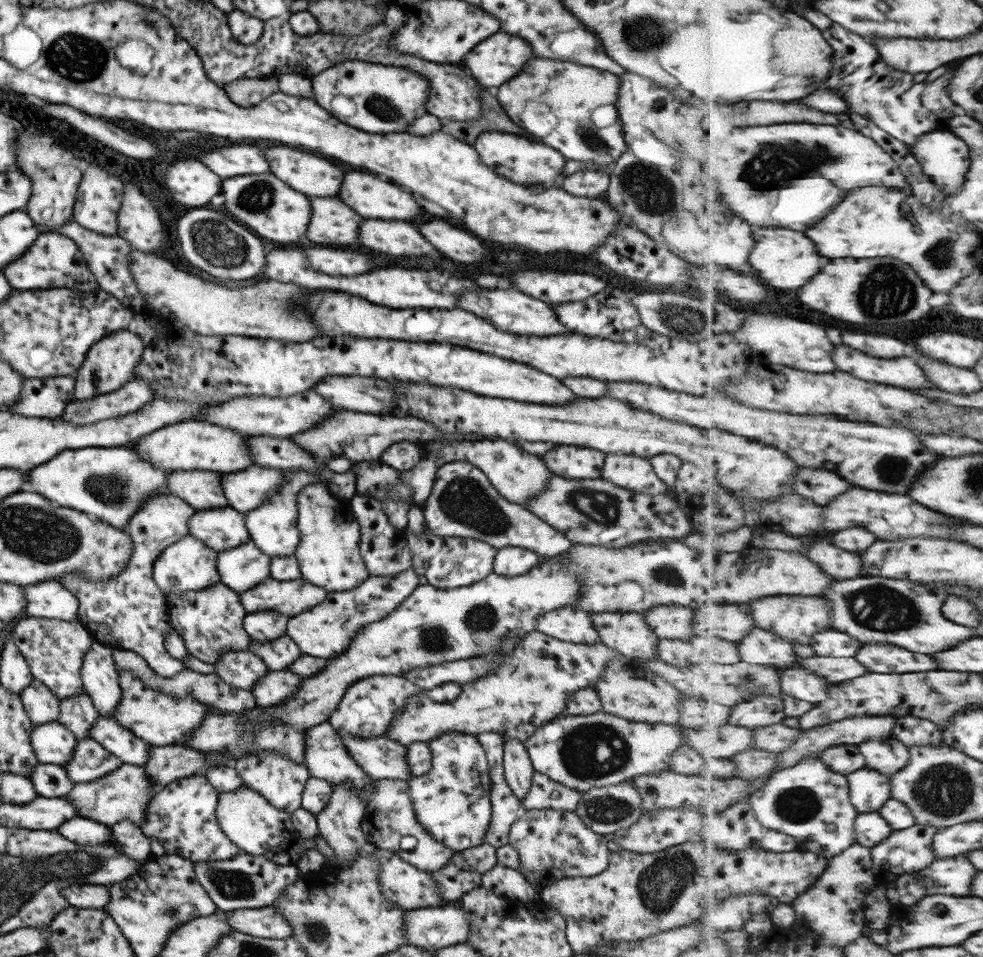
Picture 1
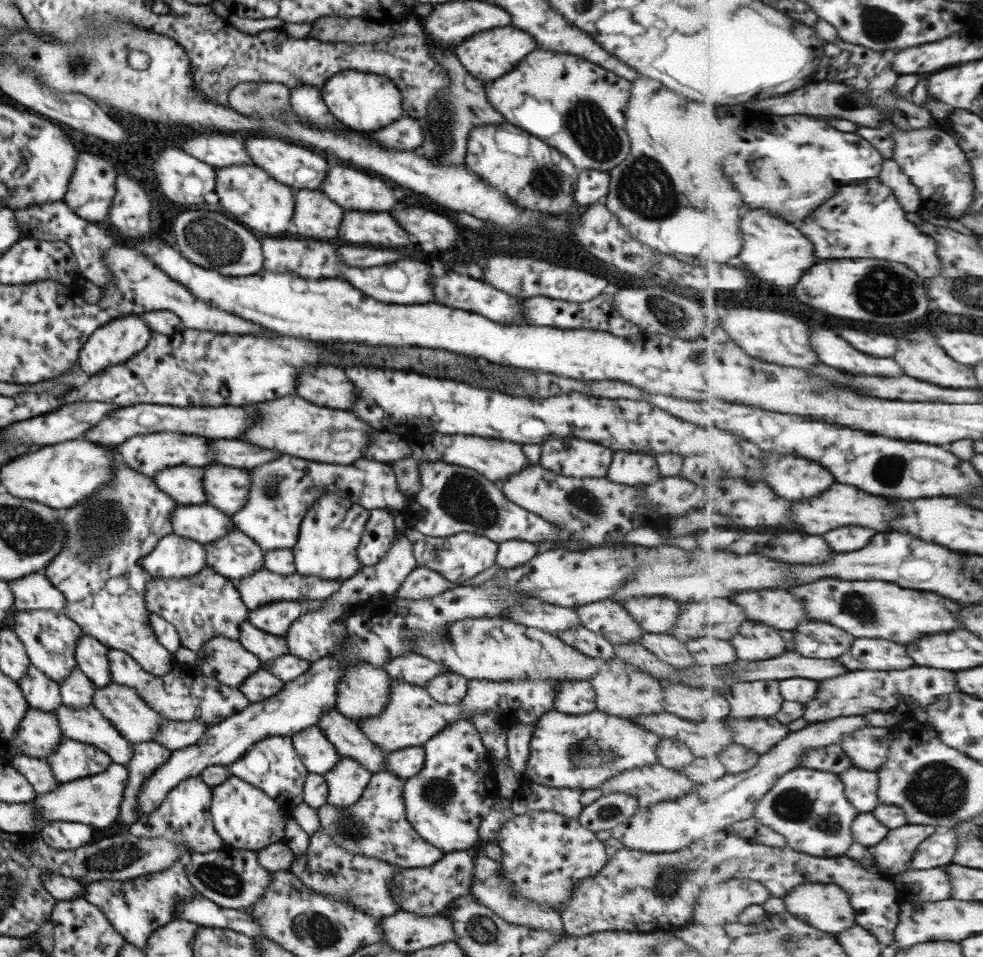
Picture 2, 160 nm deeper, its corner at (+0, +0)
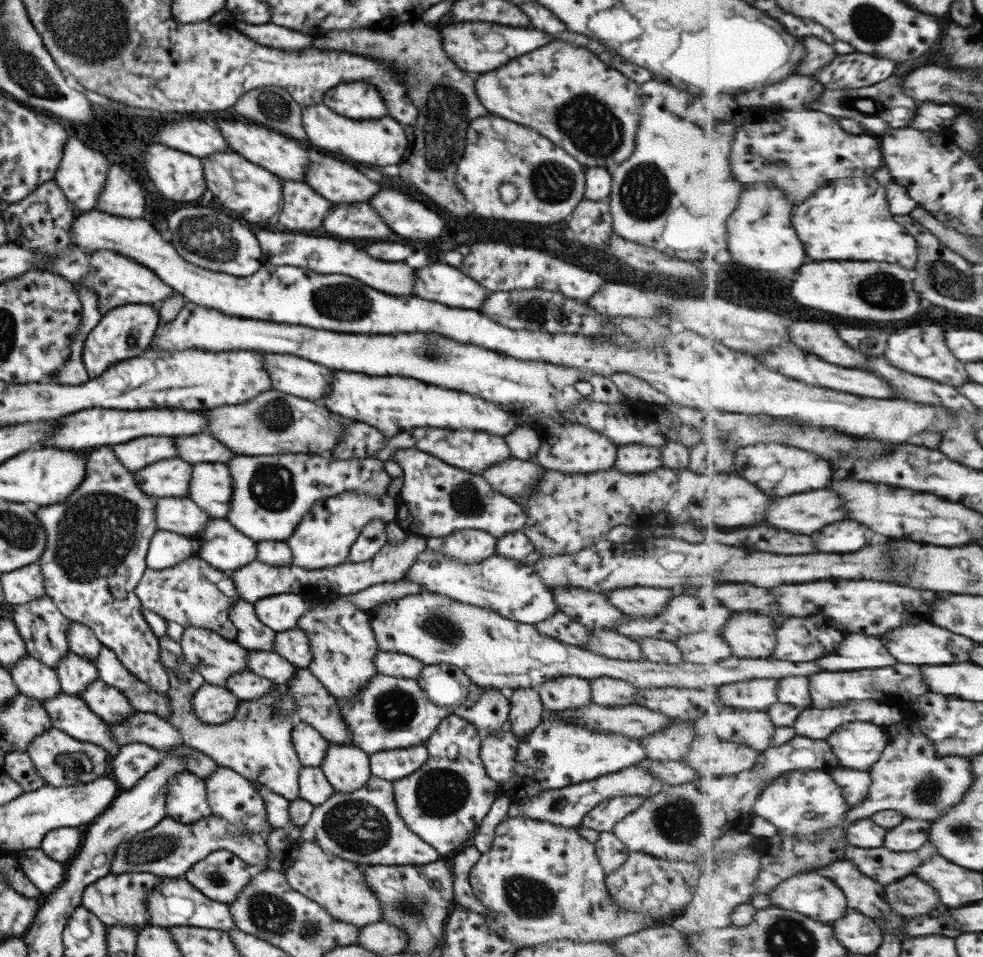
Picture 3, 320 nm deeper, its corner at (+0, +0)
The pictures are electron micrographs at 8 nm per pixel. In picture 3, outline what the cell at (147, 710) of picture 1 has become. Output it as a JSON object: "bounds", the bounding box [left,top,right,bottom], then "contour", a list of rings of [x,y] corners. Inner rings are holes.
{"bounds":[80,678,134,726],"contour":[[[97,678],[90,682],[80,694],[87,708],[109,726],[122,723],[134,710],[117,688],[104,684]]]}

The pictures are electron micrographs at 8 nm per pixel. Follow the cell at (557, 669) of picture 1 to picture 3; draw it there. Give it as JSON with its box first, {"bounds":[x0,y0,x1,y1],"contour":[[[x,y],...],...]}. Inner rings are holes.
{"bounds":[336,674,451,755],"contour":[[[380,674],[373,675],[353,696],[337,699],[336,703],[352,744],[369,755],[423,744],[441,719],[451,712],[449,707],[438,707],[429,702],[416,679]]]}

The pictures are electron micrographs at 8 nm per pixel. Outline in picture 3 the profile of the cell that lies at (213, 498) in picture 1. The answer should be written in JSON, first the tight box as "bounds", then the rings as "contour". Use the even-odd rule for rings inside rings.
{"bounds":[133,457,191,497],"contour":[[[173,457],[148,464],[133,473],[137,488],[152,497],[187,497],[191,464]]]}

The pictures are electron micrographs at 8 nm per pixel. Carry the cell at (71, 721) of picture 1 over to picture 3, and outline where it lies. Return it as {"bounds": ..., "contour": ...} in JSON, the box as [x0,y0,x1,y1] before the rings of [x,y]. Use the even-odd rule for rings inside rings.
{"bounds":[54,651,98,696],"contour":[[[71,651],[57,661],[54,671],[60,684],[60,690],[73,696],[80,696],[84,688],[98,678],[95,663]]]}

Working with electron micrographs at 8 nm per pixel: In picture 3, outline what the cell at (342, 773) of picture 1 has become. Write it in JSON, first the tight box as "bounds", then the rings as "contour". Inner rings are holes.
{"bounds":[290,721,328,767],"contour":[[[295,721],[290,732],[291,744],[302,766],[319,767],[328,742],[309,724]]]}

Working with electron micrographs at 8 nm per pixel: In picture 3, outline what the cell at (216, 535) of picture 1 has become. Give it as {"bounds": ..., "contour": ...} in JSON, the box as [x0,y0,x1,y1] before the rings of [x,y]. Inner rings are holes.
{"bounds":[152,497,209,537],"contour":[[[152,497],[154,502],[154,518],[159,530],[176,532],[184,537],[193,536],[202,529],[209,518],[188,497]]]}

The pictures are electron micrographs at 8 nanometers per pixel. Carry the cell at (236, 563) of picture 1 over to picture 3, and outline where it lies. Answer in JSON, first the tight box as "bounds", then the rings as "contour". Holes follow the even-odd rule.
{"bounds":[188,517,256,573],"contour":[[[209,517],[200,531],[188,537],[192,544],[192,556],[203,560],[212,568],[230,573],[256,560],[256,541],[243,536],[227,519]]]}

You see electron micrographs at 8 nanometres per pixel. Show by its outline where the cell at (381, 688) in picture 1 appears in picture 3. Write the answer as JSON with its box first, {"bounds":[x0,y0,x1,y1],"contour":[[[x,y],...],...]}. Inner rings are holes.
{"bounds":[296,595,378,699],"contour":[[[350,595],[324,596],[324,605],[313,605],[296,622],[308,638],[311,651],[306,666],[315,678],[337,699],[348,699],[376,674],[373,657],[378,651],[368,616],[350,603]]]}

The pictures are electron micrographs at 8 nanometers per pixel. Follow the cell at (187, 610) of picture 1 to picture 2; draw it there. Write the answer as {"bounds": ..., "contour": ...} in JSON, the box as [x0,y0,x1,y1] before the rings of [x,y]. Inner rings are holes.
{"bounds":[142,567,248,653],"contour":[[[208,567],[188,577],[152,577],[145,583],[142,593],[146,609],[169,622],[177,631],[180,644],[194,653],[206,640],[216,636],[237,641],[239,625],[248,615],[235,583]]]}

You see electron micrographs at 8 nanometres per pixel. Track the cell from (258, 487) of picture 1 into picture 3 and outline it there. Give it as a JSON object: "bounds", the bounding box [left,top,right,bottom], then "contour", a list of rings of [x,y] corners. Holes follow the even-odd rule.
{"bounds":[188,463,232,518],"contour":[[[193,463],[188,498],[209,517],[224,518],[232,493],[232,478],[226,464]]]}

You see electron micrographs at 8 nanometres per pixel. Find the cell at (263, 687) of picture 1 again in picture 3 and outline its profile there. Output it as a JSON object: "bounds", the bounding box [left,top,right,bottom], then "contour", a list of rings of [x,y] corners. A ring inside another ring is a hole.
{"bounds":[224,669,272,701],"contour":[[[247,669],[231,674],[224,684],[240,701],[258,699],[266,695],[272,686],[270,680],[261,678]]]}

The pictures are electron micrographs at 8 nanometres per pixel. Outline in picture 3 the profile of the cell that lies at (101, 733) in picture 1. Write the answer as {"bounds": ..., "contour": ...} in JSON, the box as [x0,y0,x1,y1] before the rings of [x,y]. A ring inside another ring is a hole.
{"bounds":[40,691,120,757],"contour":[[[59,691],[53,698],[40,703],[49,717],[51,727],[75,740],[99,745],[109,757],[115,756],[120,745],[112,739],[109,725],[93,714],[79,696]]]}

